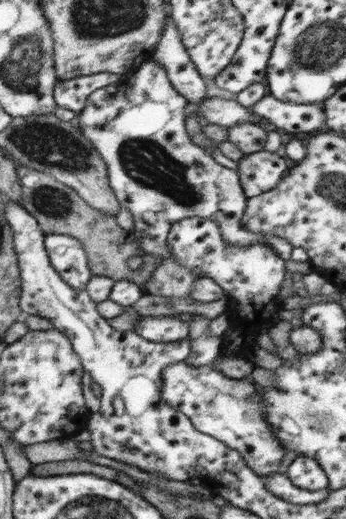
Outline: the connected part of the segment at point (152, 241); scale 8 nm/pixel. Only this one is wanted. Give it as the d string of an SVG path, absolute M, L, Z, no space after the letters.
M153 58L144 61L136 74L127 76L124 83L110 84L98 88L90 94L86 106L76 116L75 123L83 130L84 135L94 143L98 153L104 157L108 165L108 178L116 198L124 208L133 214L135 228L132 230L142 254L152 254L160 258L160 265L152 273L152 277L144 284L144 293L168 298L191 298L192 288L202 278L202 273L190 267L184 267L174 259L173 249L168 247L167 237L178 221L197 216L209 218L218 226L230 246L252 246L252 244L268 244L284 260L291 258L292 244L274 233L254 233L248 231L240 220L247 210L246 195L240 185L239 174L216 163L204 148L190 140L186 132L185 120L189 113L189 105L183 95L172 86L167 70Z

